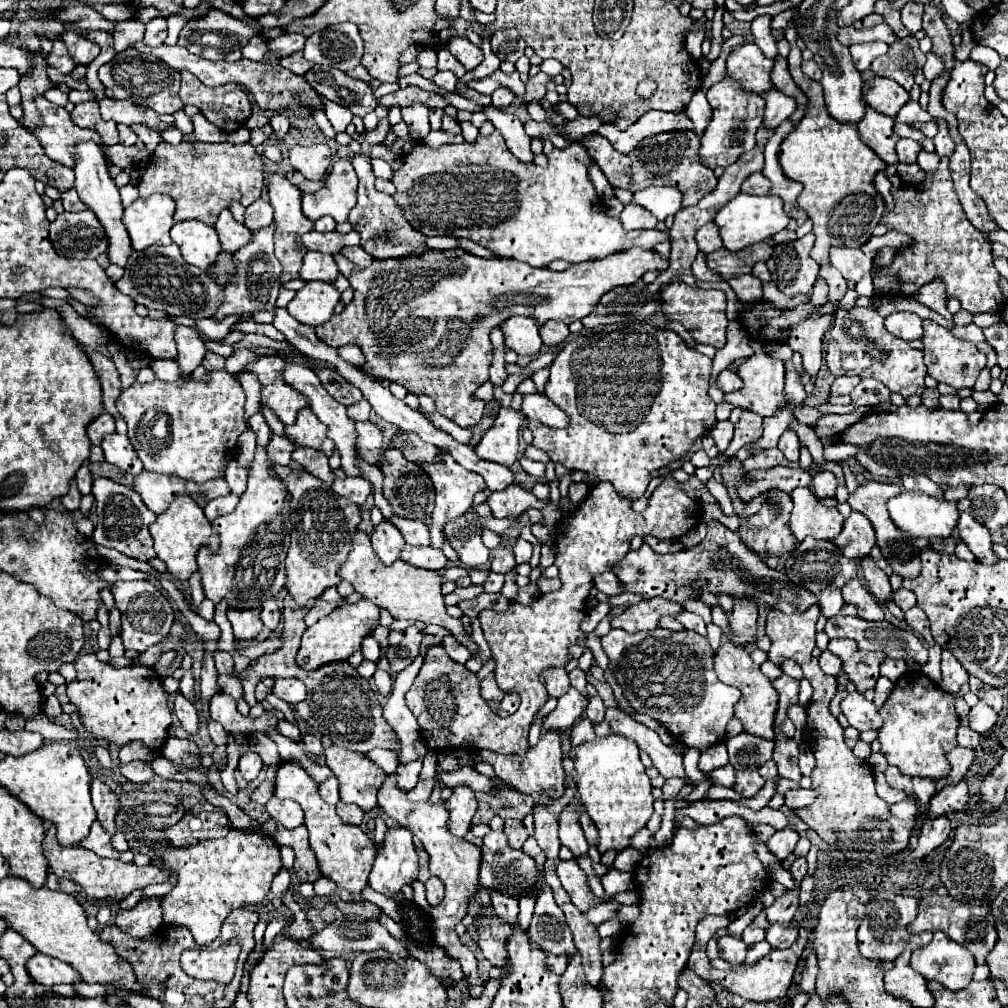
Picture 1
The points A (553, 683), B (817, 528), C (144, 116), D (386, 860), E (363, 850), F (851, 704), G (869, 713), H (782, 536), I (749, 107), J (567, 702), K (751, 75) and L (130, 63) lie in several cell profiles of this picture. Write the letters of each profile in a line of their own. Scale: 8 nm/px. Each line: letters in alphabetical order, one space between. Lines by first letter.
A
B
C
D
E
F G
H
I
J
K
L

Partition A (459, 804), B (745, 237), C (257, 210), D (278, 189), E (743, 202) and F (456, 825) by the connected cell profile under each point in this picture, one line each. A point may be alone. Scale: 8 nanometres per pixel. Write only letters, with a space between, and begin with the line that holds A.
A F
B E
C
D

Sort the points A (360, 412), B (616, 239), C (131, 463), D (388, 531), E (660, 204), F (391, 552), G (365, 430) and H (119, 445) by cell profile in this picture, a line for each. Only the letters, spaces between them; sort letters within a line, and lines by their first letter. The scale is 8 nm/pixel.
A
B
C H
D F
E
G

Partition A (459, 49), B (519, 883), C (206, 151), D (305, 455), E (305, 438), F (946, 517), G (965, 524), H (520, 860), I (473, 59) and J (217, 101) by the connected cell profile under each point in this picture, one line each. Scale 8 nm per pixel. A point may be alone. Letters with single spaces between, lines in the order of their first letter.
A I
B H
C
D
E
F
G
J

